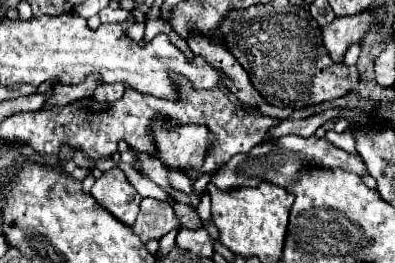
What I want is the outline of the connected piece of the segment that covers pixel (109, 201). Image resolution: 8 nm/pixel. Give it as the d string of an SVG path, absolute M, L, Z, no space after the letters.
M112 168L112 170L102 172L102 176L92 186L90 194L114 218L124 222L126 226L134 224L134 220L138 216L138 206L140 206L142 196L128 182L126 174L120 168Z

